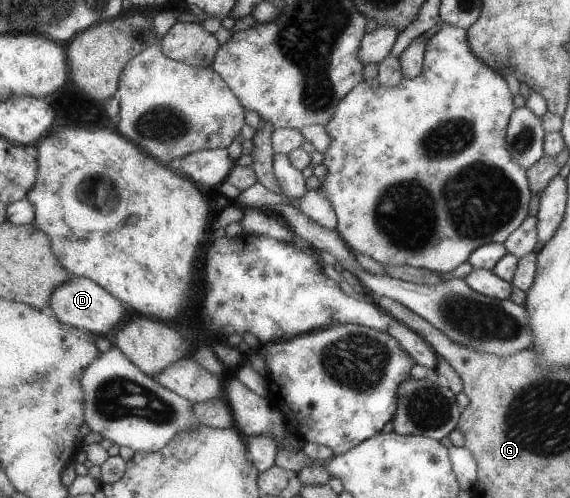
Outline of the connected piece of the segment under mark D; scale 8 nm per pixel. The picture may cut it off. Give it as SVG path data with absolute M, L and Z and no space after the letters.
M71 276L68 281L60 284L53 291L49 306L54 310L57 318L65 324L85 329L96 336L109 336L111 330L123 326L125 322L125 308L113 293L106 291L98 282L90 278Z

